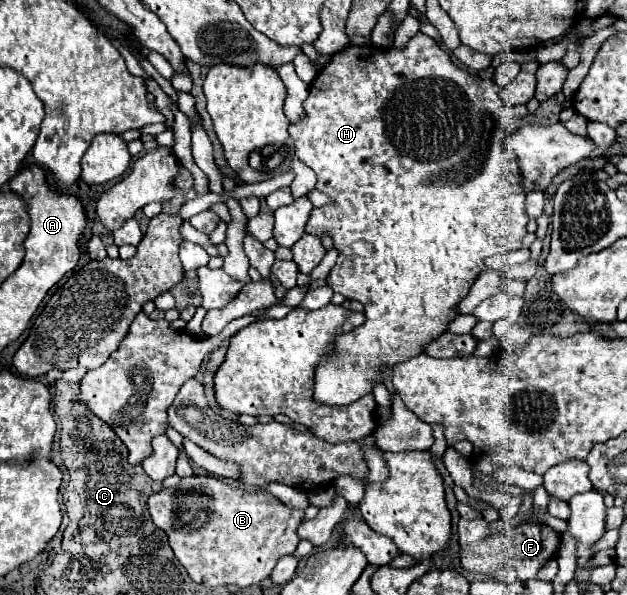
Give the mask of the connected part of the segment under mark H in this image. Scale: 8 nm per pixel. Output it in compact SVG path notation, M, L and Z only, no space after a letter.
M418 32L406 48L398 50L394 46L382 50L378 46L348 46L342 52L334 54L330 62L320 70L316 80L310 84L310 94L304 102L304 116L290 124L290 136L296 146L296 156L310 166L316 176L318 184L316 190L328 194L334 200L334 206L314 208L310 214L310 220L306 224L306 232L310 234L324 234L328 232L334 240L334 246L338 248L338 260L334 268L330 270L328 284L334 292L340 292L348 300L358 300L364 304L364 316L366 322L360 328L354 328L348 334L342 334L334 340L332 350L326 360L322 360L316 366L314 376L314 400L318 404L328 406L348 406L356 400L360 400L366 394L372 394L372 386L378 382L384 382L382 368L394 368L402 360L410 360L412 356L424 354L426 344L430 340L438 338L448 330L448 324L456 318L456 306L462 298L466 298L472 282L486 270L484 260L500 254L506 250L506 244L510 244L510 250L522 248L522 238L526 234L528 214L524 208L524 192L520 186L520 174L518 174L518 160L506 150L504 152L504 138L508 136L508 128L514 124L516 116L512 108L504 106L498 98L498 84L494 80L480 80L478 76L472 78L466 70L460 70L456 64L452 64L450 56L426 34Z

